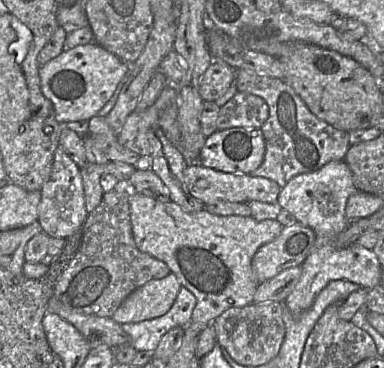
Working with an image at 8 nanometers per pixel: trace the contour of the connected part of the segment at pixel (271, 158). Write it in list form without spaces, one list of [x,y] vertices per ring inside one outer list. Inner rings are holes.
[[[241,68],[235,70],[238,91],[261,97],[269,107],[269,116],[260,128],[265,139],[264,159],[262,164],[252,171],[250,175],[268,178],[282,188],[296,175],[317,171],[330,161],[345,159],[350,147],[348,133],[316,117],[301,97],[284,80],[260,76],[253,71]]]

